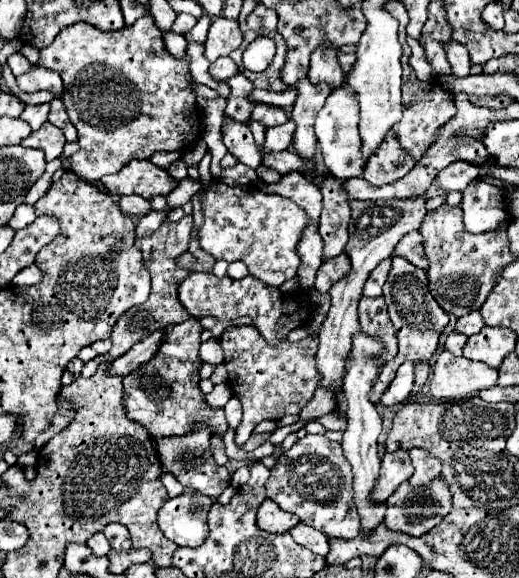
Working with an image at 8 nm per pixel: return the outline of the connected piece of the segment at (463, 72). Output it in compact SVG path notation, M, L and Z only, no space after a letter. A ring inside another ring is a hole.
M452 41L446 45L446 51L448 51L448 61L452 65L452 75L468 77L472 63L470 63L470 57L468 57L468 51L464 49L464 45Z

